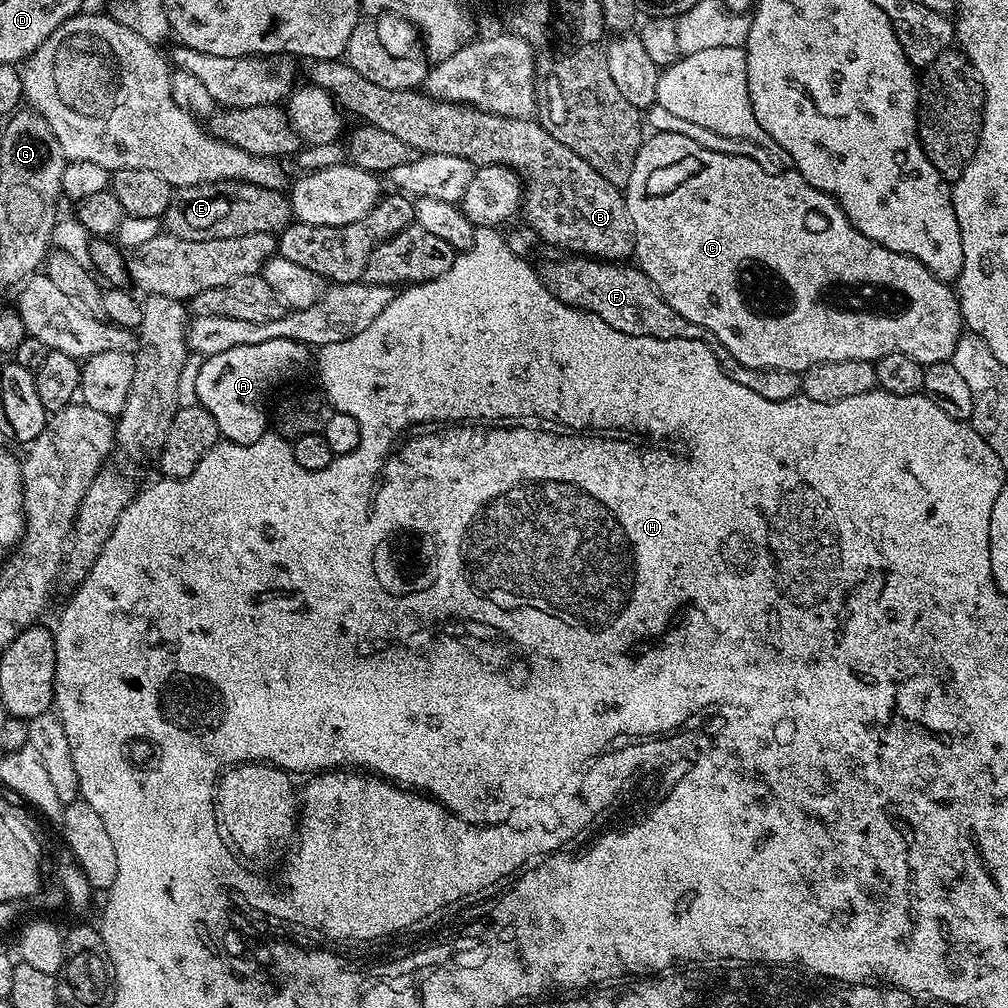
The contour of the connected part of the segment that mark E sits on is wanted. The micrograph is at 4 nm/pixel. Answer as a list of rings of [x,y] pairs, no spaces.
[[[219,180],[213,184],[195,184],[194,186],[175,189],[163,214],[162,224],[167,235],[177,236],[180,240],[202,242],[203,240],[238,238],[239,236],[258,234],[259,232],[279,234],[289,224],[293,223],[293,220],[292,205],[289,197],[283,191],[254,186],[241,180]]]

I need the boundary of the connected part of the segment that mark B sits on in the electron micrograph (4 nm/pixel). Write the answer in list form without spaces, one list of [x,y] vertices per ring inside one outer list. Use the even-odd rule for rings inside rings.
[[[343,59],[338,60],[313,60],[310,68],[312,68],[311,83],[317,88],[326,90],[332,95],[333,100],[340,105],[345,113],[353,112],[359,119],[366,124],[378,126],[378,130],[386,130],[390,134],[395,134],[400,141],[406,142],[406,146],[412,148],[416,154],[454,154],[458,158],[466,158],[472,165],[479,166],[481,164],[501,164],[513,170],[519,175],[522,184],[522,216],[528,219],[528,224],[545,240],[548,244],[553,244],[556,248],[565,248],[565,253],[579,254],[589,258],[595,258],[605,262],[624,262],[624,260],[633,255],[634,245],[632,243],[632,223],[628,217],[628,207],[624,201],[624,192],[619,187],[610,182],[606,182],[606,178],[602,178],[602,174],[598,174],[598,170],[594,170],[594,166],[590,166],[590,162],[586,162],[582,158],[578,158],[578,154],[574,154],[574,150],[570,150],[570,146],[562,146],[562,142],[558,142],[558,138],[554,138],[548,133],[548,129],[542,127],[539,119],[536,118],[510,118],[509,116],[499,116],[493,112],[487,112],[481,108],[472,108],[469,104],[451,104],[449,100],[433,100],[431,96],[420,90],[403,88],[402,90],[390,90],[386,86],[378,86],[375,82],[370,82],[370,78],[362,78],[362,74],[358,74],[358,70],[354,70],[354,66],[350,66]]]

